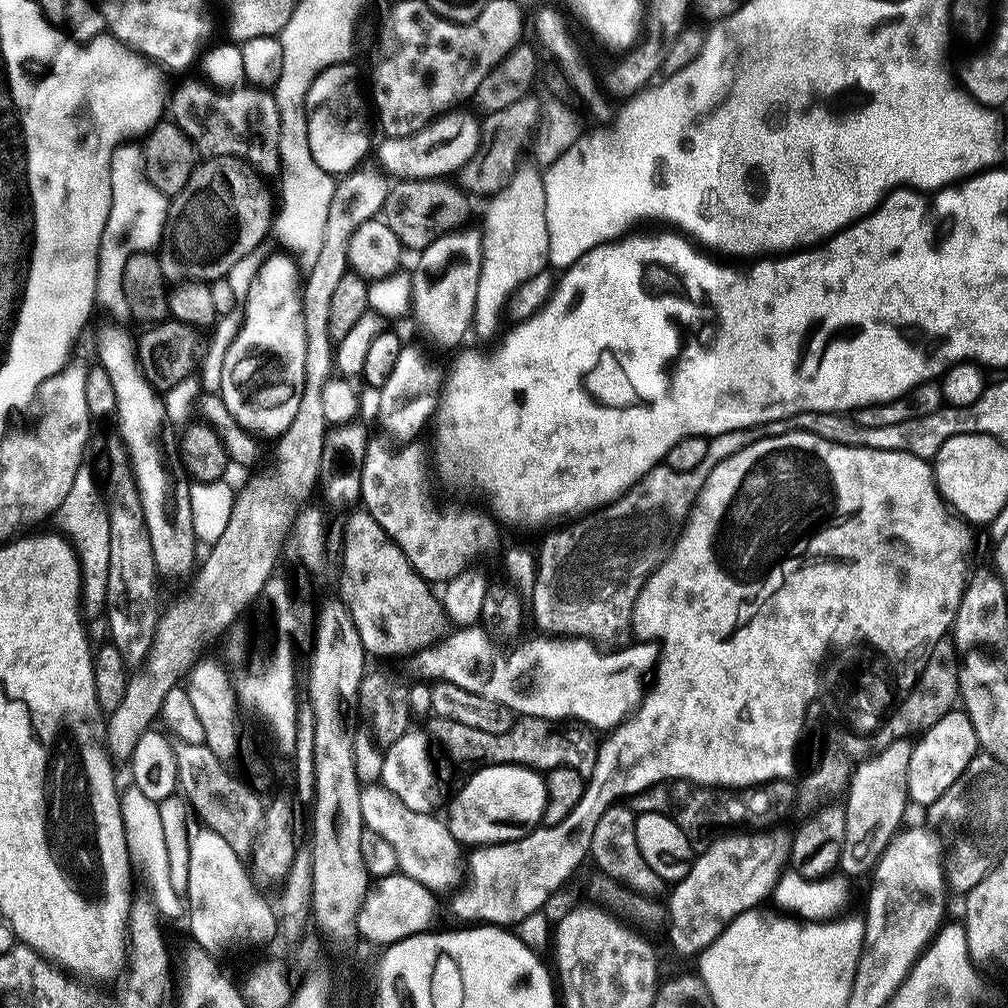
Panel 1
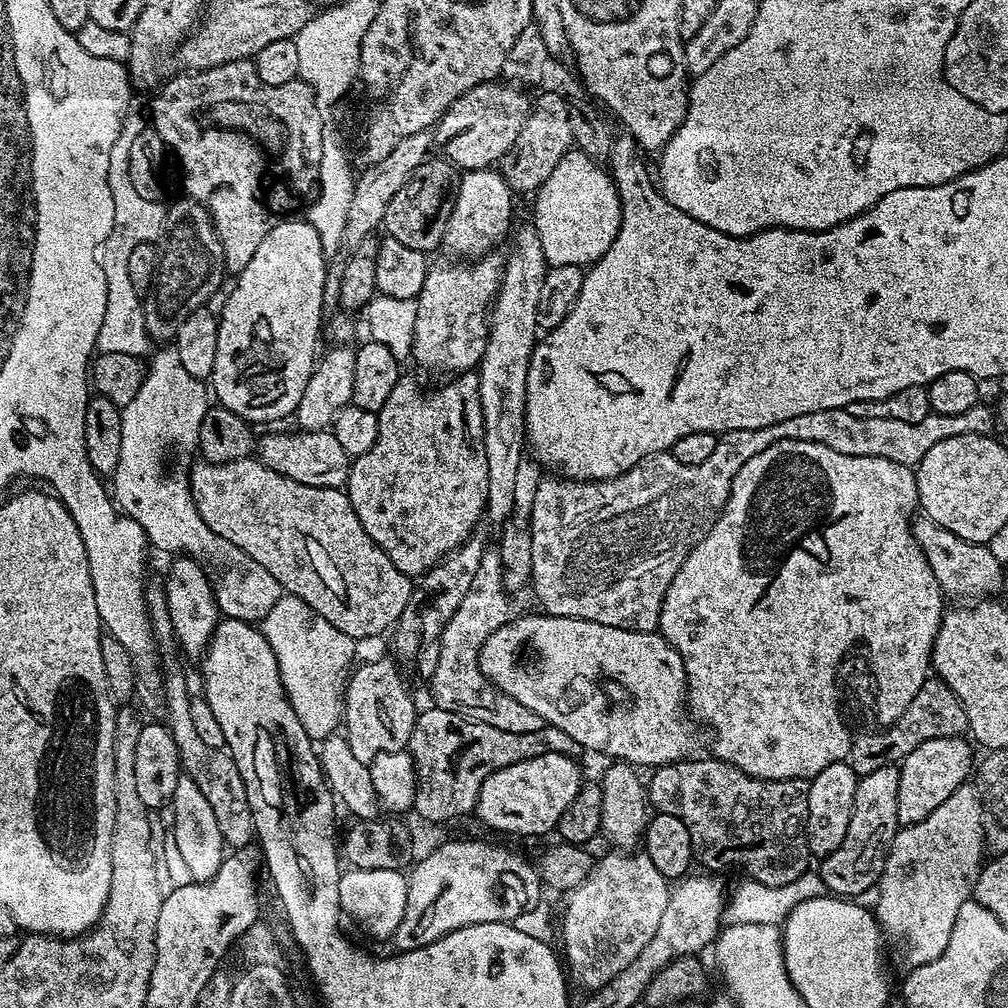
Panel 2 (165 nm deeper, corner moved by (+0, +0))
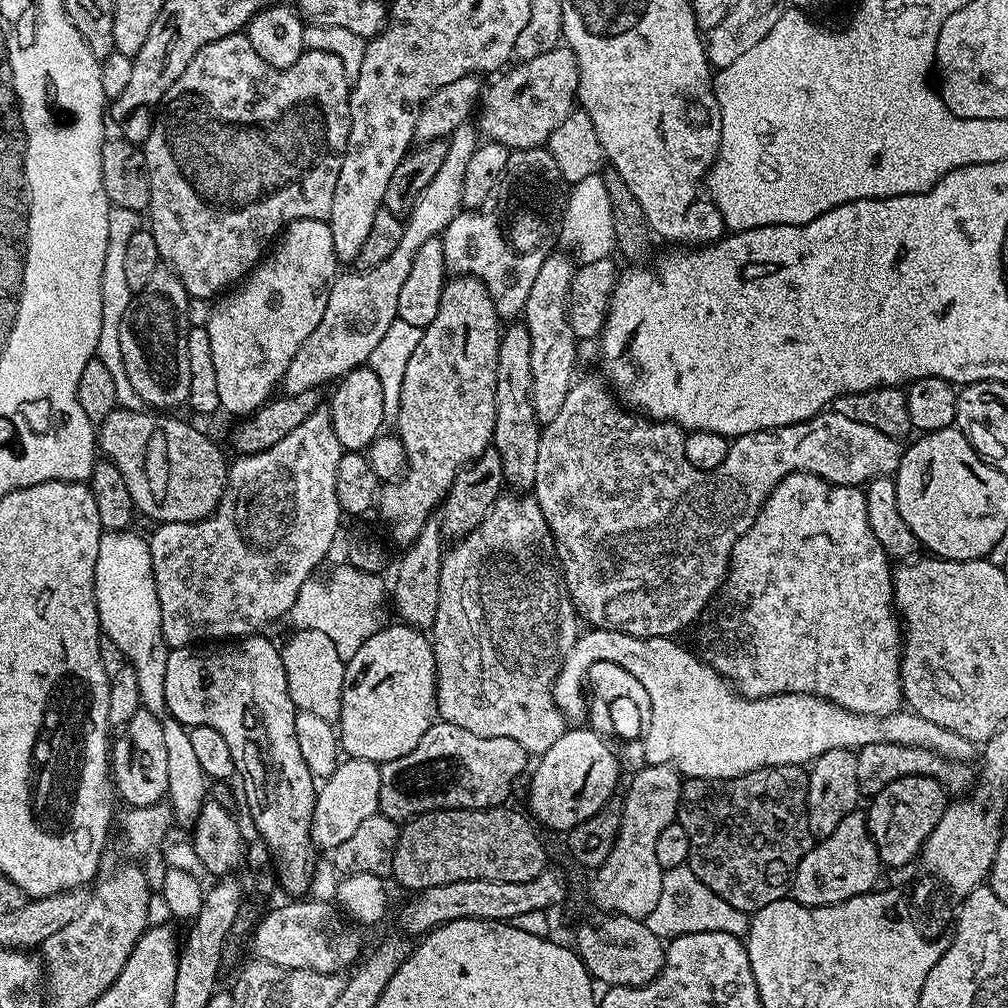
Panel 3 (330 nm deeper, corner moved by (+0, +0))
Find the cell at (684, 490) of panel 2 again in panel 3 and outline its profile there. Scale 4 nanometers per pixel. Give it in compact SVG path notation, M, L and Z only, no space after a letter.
M603 375L584 376L575 381L569 392L566 394L566 400L562 405L562 410L555 415L554 420L549 424L543 425L540 430L540 441L538 442L538 470L534 474L534 482L536 487L534 495L536 501L539 502L540 508L546 510L554 510L554 502L564 502L564 500L572 500L572 498L588 498L588 490L610 490L616 484L616 494L620 494L620 506L624 506L624 502L628 500L628 508L632 504L632 518L636 522L638 528L638 546L640 546L640 574L644 576L644 584L572 584L568 587L568 593L572 599L572 604L576 608L576 615L581 621L589 620L592 628L605 628L611 632L625 632L631 636L667 636L675 637L675 632L680 632L683 628L691 629L693 625L700 619L700 613L705 611L712 597L720 591L720 585L724 583L728 574L728 565L732 558L732 548L738 542L738 538L742 538L746 534L746 530L750 530L750 526L756 521L756 515L760 513L760 507L764 504L766 497L774 490L774 486L778 486L778 482L782 478L789 476L791 472L809 472L815 476L821 476L822 479L828 481L829 485L834 484L851 484L853 486L867 485L868 481L873 480L876 476L892 476L898 470L900 458L902 455L902 444L895 436L887 436L878 430L874 430L872 426L865 426L862 422L854 422L850 418L846 418L843 414L831 410L825 410L812 416L809 420L803 420L797 424L790 426L782 426L781 428L771 428L770 430L762 430L761 432L751 432L745 436L737 436L728 445L728 453L726 454L726 462L722 462L722 466L718 466L709 472L698 470L694 466L690 466L690 462L686 462L686 450L684 449L685 429L672 424L668 420L649 420L643 414L637 414L635 411L629 410L625 405L616 399L609 381Z

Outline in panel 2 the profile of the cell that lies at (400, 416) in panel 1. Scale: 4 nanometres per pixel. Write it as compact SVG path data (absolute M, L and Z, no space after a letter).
M489 254L471 262L452 262L456 264L440 264L429 267L426 274L426 282L422 282L422 290L416 295L416 305L418 306L418 322L414 324L414 338L412 339L411 359L416 360L416 364L420 368L425 368L428 372L452 372L448 374L463 374L473 371L479 365L482 354L486 350L486 342L488 341L488 326L490 323L490 309L496 302L496 291L500 289L500 279L504 273L505 257L503 255Z

